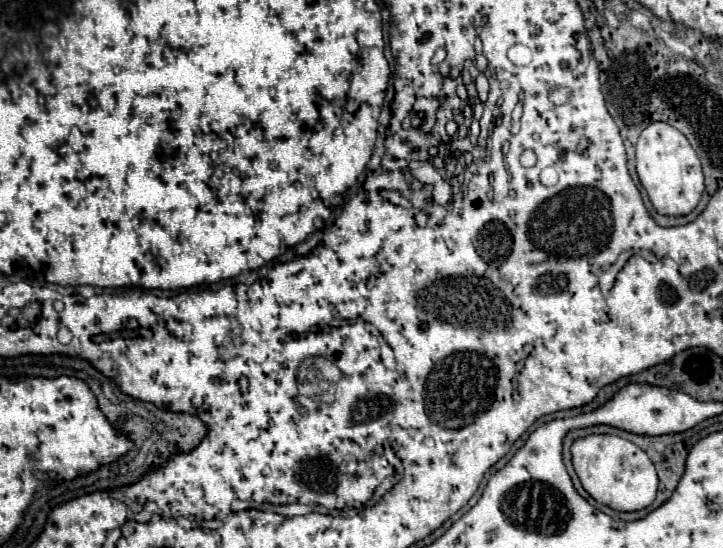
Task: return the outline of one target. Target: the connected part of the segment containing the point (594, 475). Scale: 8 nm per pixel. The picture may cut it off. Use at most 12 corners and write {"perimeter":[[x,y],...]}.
{"perimeter":[[612,434],[572,442],[584,490],[618,512],[656,498],[654,464]]}

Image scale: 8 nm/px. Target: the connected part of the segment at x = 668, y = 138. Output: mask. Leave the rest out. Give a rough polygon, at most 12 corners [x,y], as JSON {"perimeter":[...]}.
{"perimeter":[[650,122],[636,170],[654,208],[680,216],[704,192],[700,158],[668,122]]}

